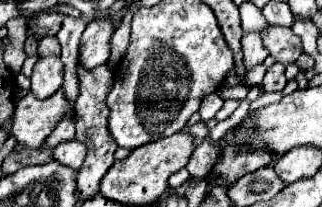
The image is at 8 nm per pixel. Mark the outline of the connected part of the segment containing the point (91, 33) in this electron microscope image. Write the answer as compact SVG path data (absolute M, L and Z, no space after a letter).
M92 20L80 40L78 62L84 70L94 70L108 60L108 42L114 26L110 20Z

